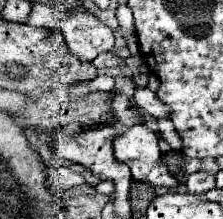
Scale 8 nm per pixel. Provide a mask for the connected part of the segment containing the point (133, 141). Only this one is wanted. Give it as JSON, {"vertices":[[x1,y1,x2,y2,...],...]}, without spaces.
{"vertices":[[132,126,130,132,114,140,116,158,130,166,132,178,136,182,146,182,150,186,178,188,180,182,168,172,162,162,162,152,158,150,158,136,148,126]]}

